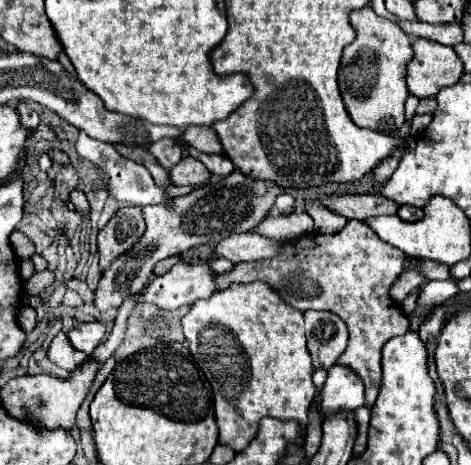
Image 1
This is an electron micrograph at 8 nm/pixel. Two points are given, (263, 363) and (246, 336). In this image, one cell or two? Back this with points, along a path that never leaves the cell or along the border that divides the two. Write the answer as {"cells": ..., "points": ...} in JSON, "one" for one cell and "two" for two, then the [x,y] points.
{"cells":"one","points":[[257,350]]}

